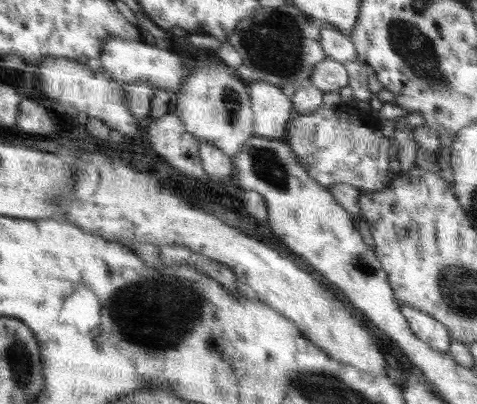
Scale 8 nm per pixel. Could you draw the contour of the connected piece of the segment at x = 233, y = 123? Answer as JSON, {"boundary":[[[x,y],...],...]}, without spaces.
{"boundary":[[[225,63],[200,64],[183,80],[176,98],[177,115],[192,136],[209,142],[232,157],[254,134],[249,87],[250,84]]]}

